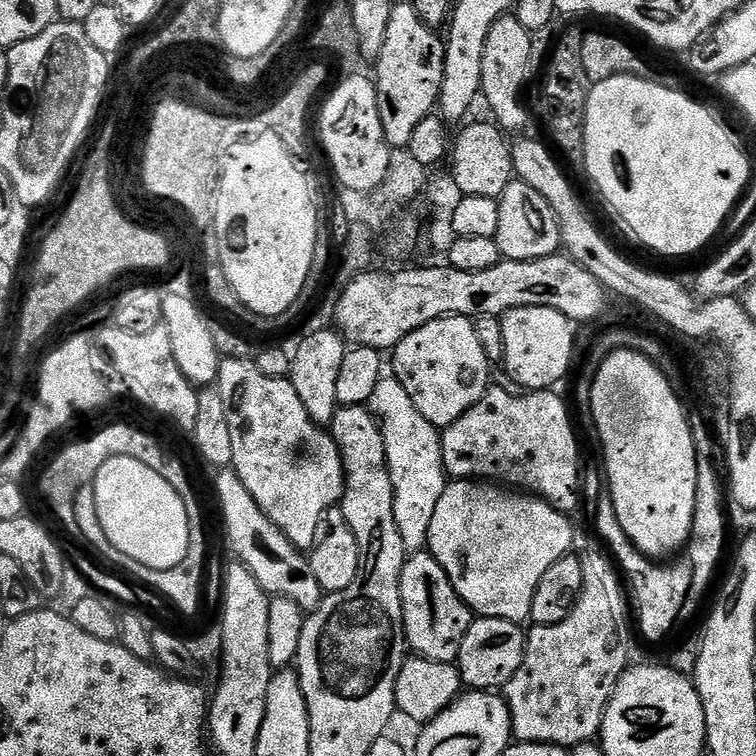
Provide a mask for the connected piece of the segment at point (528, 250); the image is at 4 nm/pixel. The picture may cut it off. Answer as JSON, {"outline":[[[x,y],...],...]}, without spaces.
{"outline":[[[513,178],[498,197],[498,230],[495,239],[505,260],[544,259],[561,251],[560,223],[546,198],[524,180]]]}

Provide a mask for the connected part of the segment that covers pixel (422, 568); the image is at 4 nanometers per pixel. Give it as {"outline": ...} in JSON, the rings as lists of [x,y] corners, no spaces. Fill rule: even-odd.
{"outline":[[[413,552],[405,559],[400,575],[400,597],[407,647],[426,660],[453,663],[460,655],[462,638],[466,638],[466,630],[470,630],[474,613],[454,590],[446,570],[442,570],[431,552]]]}

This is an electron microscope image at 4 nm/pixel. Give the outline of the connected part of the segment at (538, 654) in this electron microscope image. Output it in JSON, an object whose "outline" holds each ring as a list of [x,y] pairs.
{"outline":[[[603,551],[600,552],[579,553],[582,562],[582,590],[574,610],[570,610],[570,614],[562,618],[562,622],[541,624],[527,629],[522,666],[518,666],[518,674],[514,674],[514,678],[510,678],[510,682],[502,689],[504,701],[508,703],[510,710],[512,734],[519,743],[557,744],[562,749],[571,750],[580,744],[595,741],[600,734],[606,706],[622,674],[630,666],[628,660],[630,608],[629,605],[628,608],[624,605],[626,592],[617,569],[610,563],[609,557]]]}

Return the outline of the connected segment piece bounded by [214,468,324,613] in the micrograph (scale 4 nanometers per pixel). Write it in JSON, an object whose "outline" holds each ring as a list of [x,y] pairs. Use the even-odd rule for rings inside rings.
{"outline":[[[221,469],[216,476],[214,486],[220,502],[226,538],[235,554],[233,557],[251,570],[269,597],[290,598],[298,602],[305,613],[312,612],[323,600],[324,593],[318,585],[309,559],[266,518],[265,512],[246,490],[235,469]]]}

